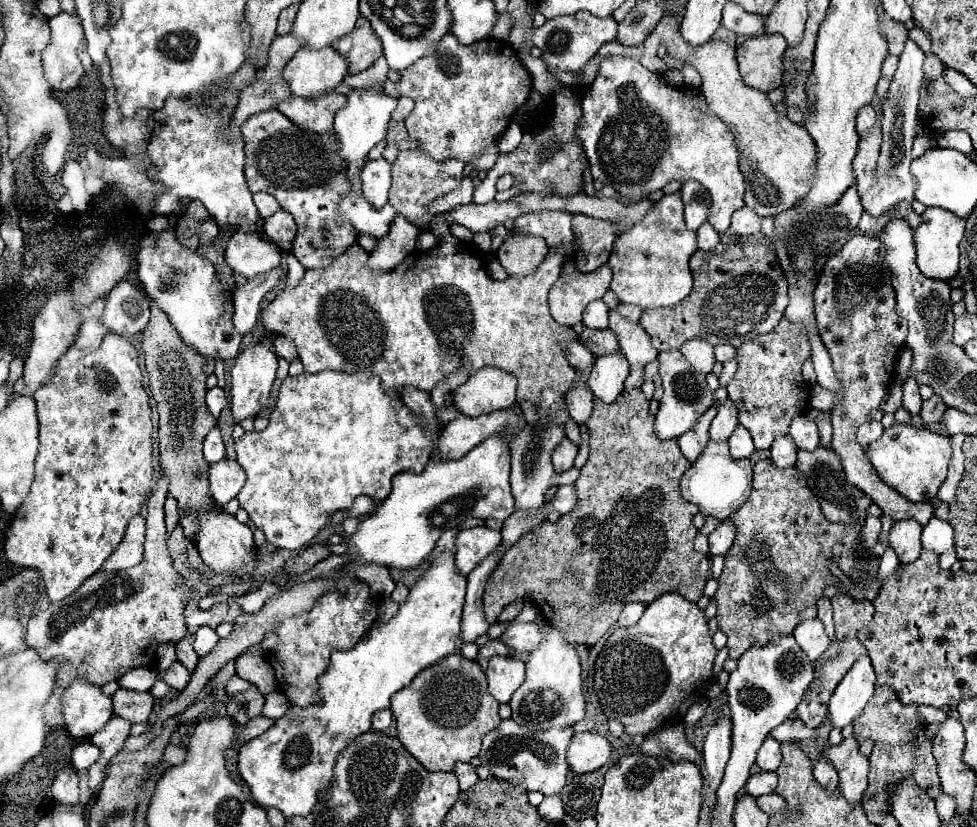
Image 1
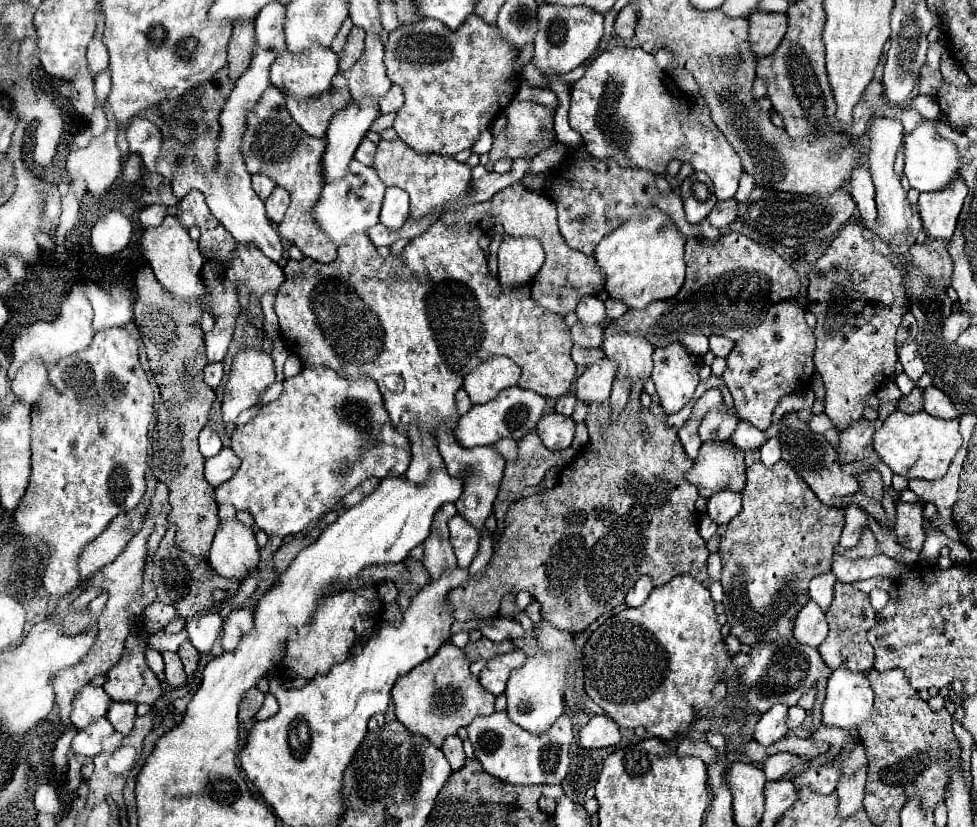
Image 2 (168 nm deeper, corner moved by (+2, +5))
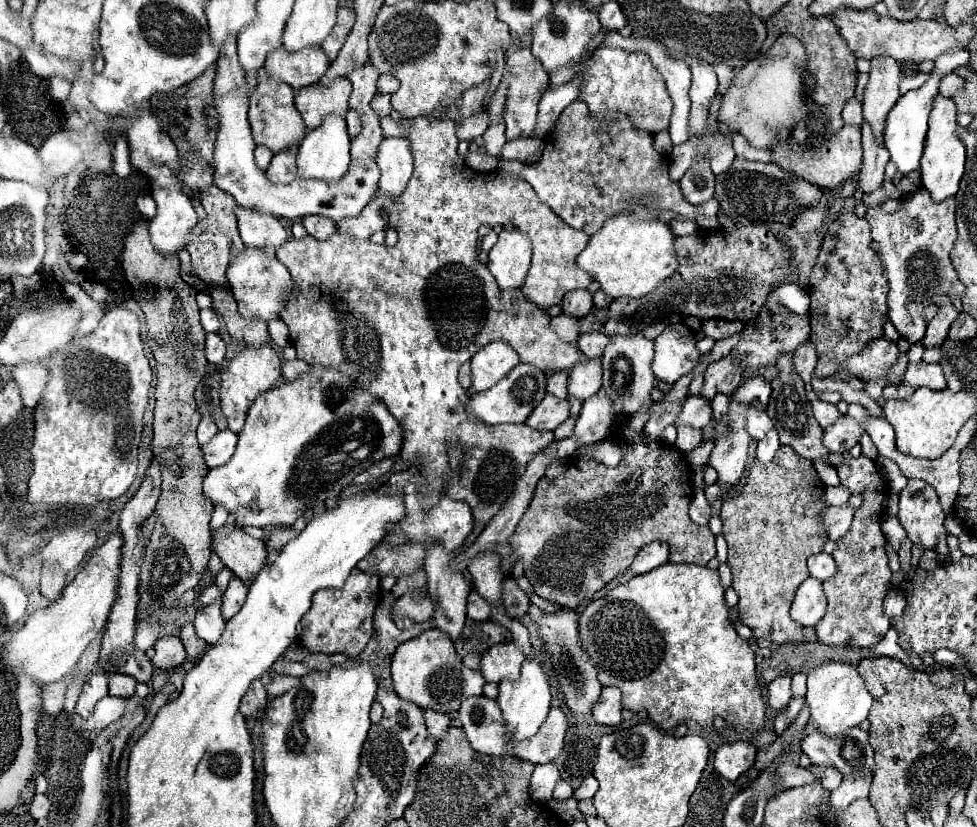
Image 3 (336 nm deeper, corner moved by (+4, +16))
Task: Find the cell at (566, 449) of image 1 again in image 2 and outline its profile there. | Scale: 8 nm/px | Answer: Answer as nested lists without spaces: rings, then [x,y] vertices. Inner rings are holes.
[[[549,413],[539,421],[537,433],[549,451],[563,451],[573,443],[575,423],[559,413]]]

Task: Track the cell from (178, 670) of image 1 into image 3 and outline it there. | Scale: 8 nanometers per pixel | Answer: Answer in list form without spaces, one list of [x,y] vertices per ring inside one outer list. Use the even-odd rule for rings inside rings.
[[[165,636],[155,642],[155,656],[153,656],[155,666],[163,670],[171,670],[181,666],[185,660],[187,656],[185,656],[183,642],[177,636]]]

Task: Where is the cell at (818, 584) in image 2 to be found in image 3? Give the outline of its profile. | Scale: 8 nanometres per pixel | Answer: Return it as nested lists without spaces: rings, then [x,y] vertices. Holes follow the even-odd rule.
[[[819,552],[819,554],[813,554],[807,558],[807,566],[809,566],[809,574],[815,576],[817,580],[827,580],[831,578],[835,572],[837,572],[837,564],[835,560],[825,554],[825,552]]]

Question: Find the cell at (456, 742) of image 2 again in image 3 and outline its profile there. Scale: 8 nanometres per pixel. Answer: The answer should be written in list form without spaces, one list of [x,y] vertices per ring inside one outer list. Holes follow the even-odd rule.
[[[423,708],[423,718],[425,718],[425,726],[427,726],[429,736],[435,738],[435,740],[439,740],[439,738],[443,736],[445,728],[451,726],[447,714],[435,712],[435,710],[431,710],[431,708]]]

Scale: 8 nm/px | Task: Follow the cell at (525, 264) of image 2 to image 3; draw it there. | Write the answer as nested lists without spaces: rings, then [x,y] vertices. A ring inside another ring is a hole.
[[[503,230],[497,244],[489,252],[487,268],[495,276],[499,288],[521,288],[531,264],[531,240],[519,230]]]

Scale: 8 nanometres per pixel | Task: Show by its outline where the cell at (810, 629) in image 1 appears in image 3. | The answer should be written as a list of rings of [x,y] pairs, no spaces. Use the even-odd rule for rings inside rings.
[[[809,576],[795,594],[791,604],[791,618],[803,626],[815,626],[819,618],[823,618],[827,608],[827,598],[823,594],[821,582]]]

